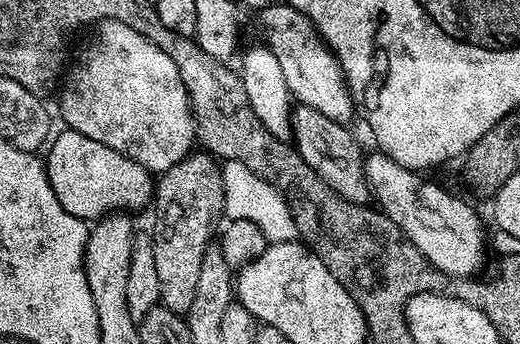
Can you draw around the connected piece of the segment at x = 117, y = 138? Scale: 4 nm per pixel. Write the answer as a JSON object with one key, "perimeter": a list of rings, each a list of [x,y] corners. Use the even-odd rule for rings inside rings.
{"perimeter":[[[121,22],[99,23],[91,34],[92,39],[85,44],[80,59],[67,67],[62,78],[60,114],[64,117],[63,125],[74,132],[82,132],[82,136],[90,136],[90,140],[98,140],[98,144],[106,144],[106,148],[114,148],[114,152],[130,156],[130,160],[142,164],[142,168],[153,175],[165,174],[193,153],[197,145],[196,122],[192,119],[186,84],[182,84],[182,76],[178,76],[178,64],[174,64],[162,48],[150,44],[146,36]]]}

